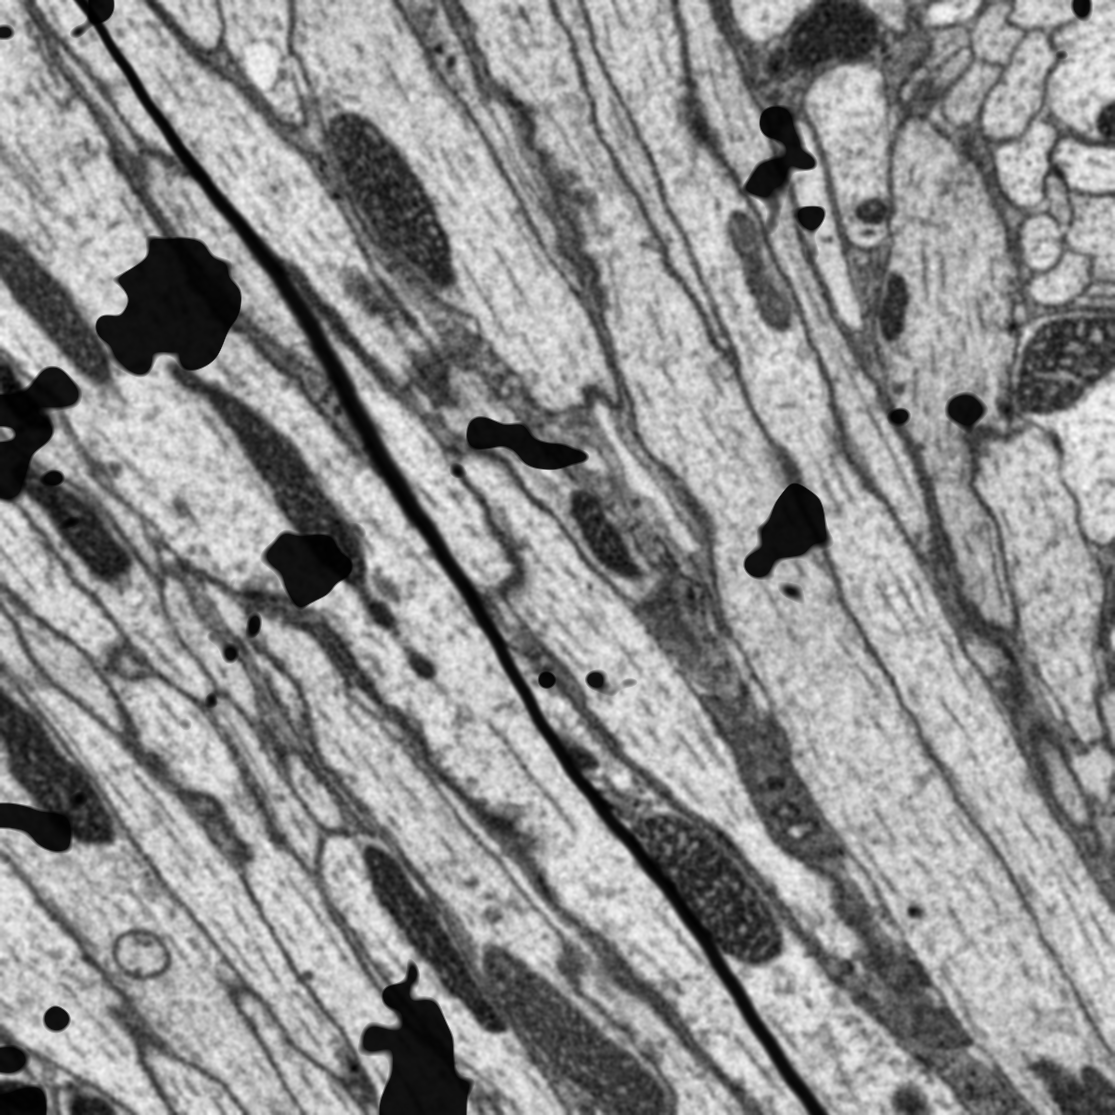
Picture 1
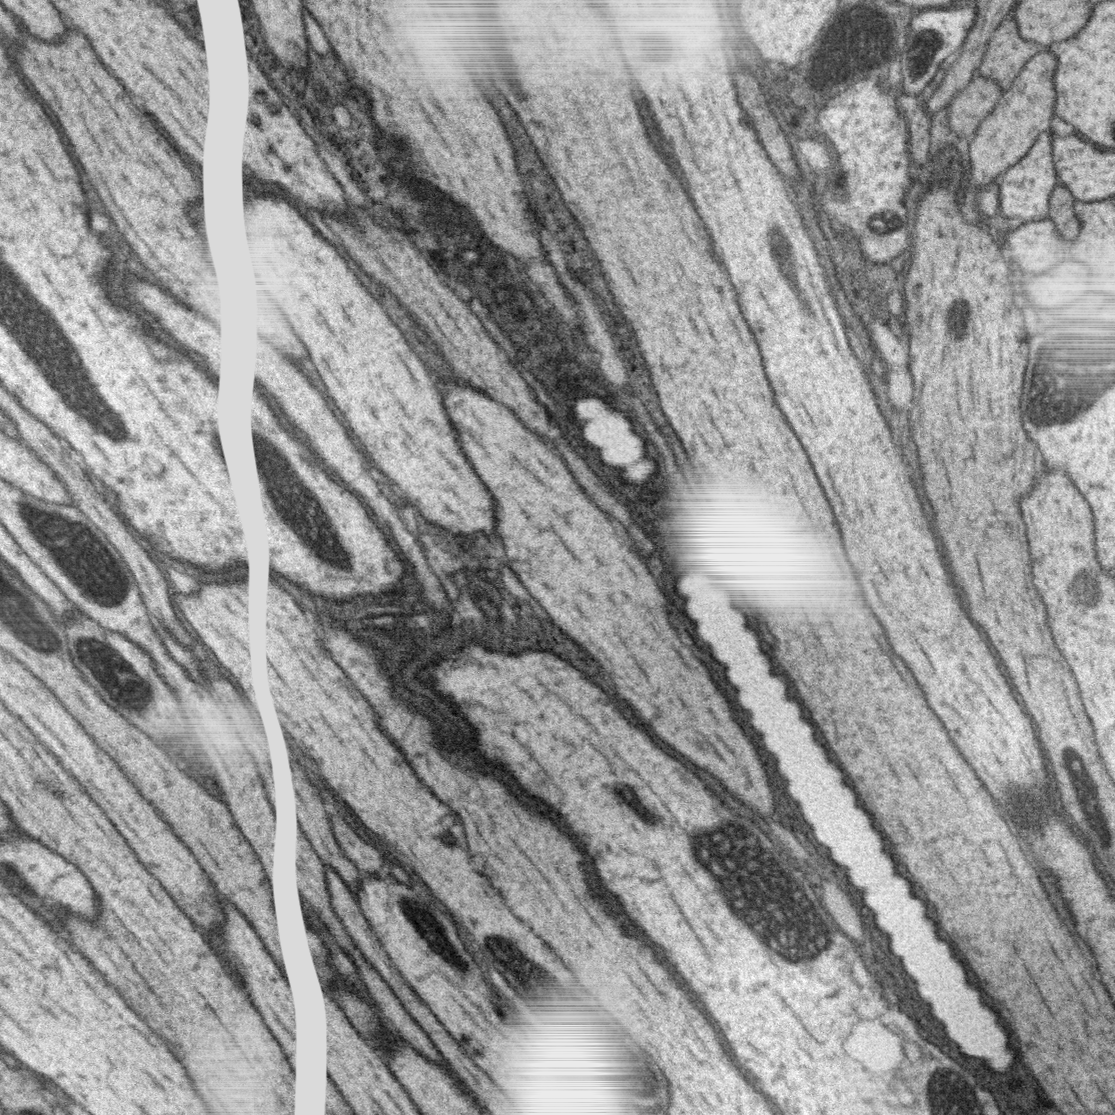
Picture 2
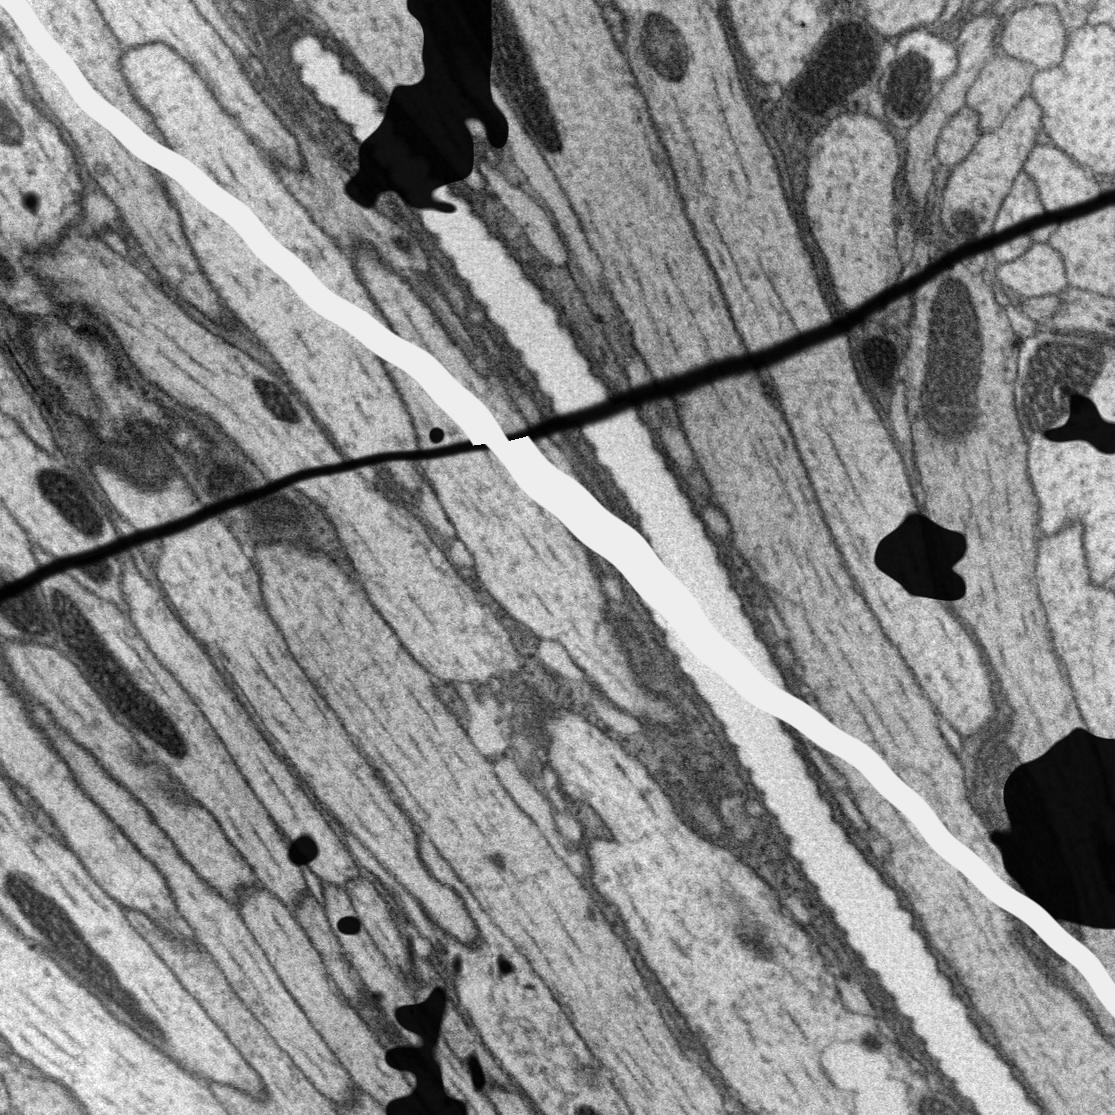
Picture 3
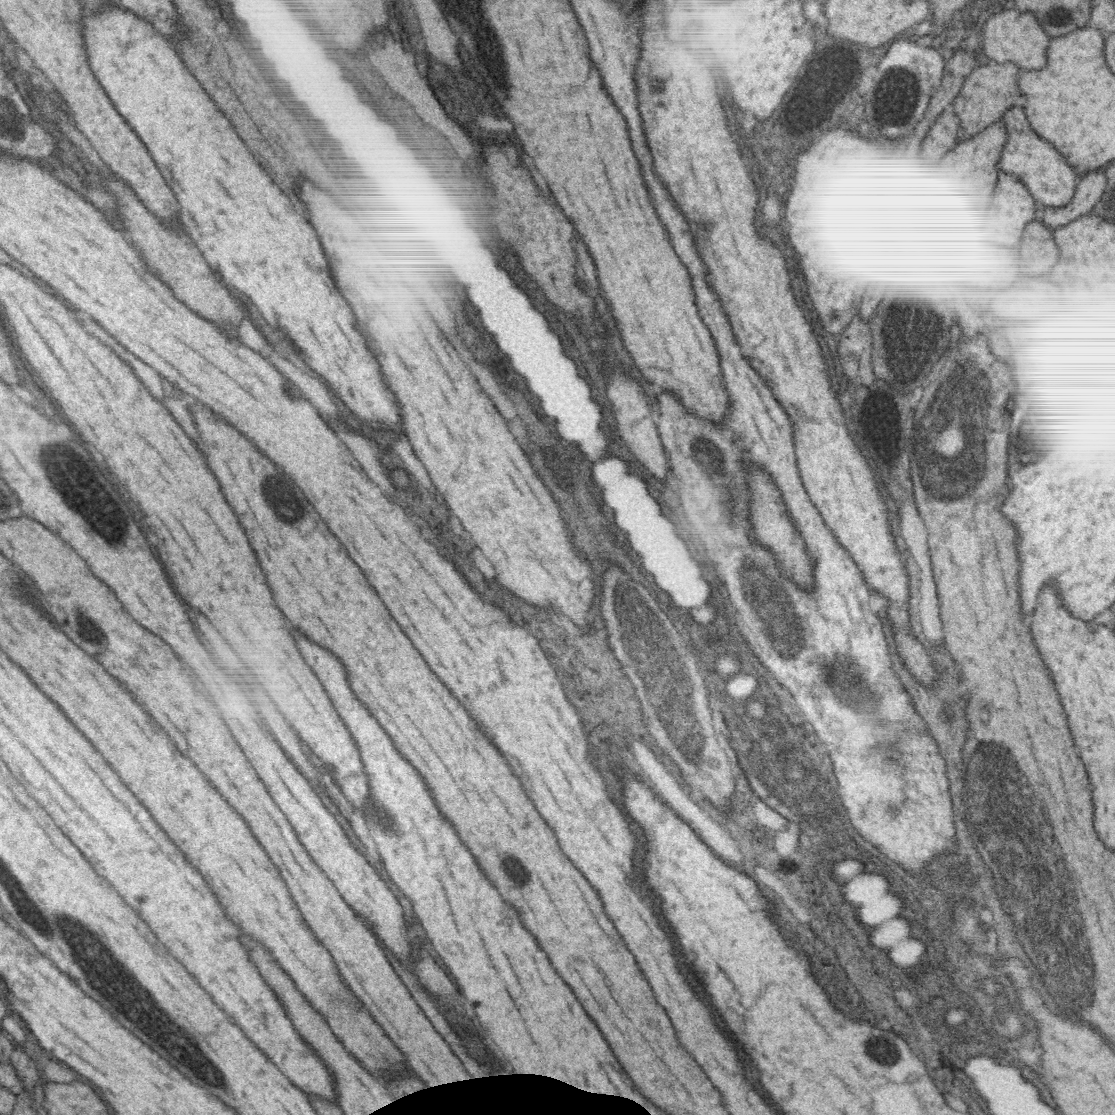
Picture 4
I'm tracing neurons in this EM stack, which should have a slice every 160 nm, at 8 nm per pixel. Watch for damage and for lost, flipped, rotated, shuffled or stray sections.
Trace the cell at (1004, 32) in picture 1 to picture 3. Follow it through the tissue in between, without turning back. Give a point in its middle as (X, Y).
(1002, 84)

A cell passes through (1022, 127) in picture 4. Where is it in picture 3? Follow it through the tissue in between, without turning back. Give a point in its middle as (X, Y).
(1067, 195)

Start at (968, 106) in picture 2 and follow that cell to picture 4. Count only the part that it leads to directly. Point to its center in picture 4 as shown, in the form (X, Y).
(943, 135)

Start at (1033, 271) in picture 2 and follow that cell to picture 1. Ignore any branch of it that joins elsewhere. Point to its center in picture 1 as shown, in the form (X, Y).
(1040, 241)

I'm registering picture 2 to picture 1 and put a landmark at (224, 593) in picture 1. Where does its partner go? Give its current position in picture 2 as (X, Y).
(206, 600)

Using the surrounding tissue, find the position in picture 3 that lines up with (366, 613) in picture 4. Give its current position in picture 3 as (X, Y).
(354, 616)

